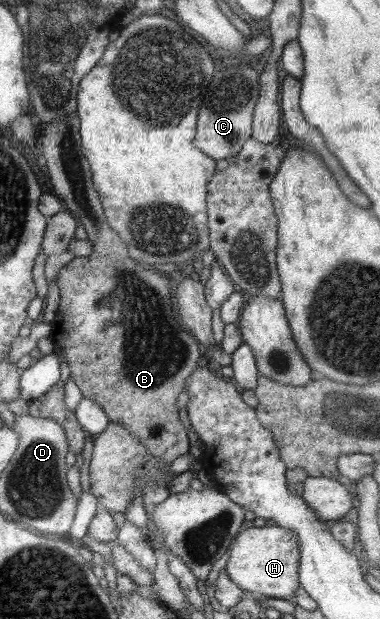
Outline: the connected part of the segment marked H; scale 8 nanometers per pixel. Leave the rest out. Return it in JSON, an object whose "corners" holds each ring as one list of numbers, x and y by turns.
{"corners":[[247,524,237,533,228,551,228,562,225,564,224,571,227,577,241,590,249,591,257,595,258,598,293,601,293,591,300,586,300,548,295,533,291,533,291,531,283,529,283,527,277,527,277,525,254,527,251,524]]}

